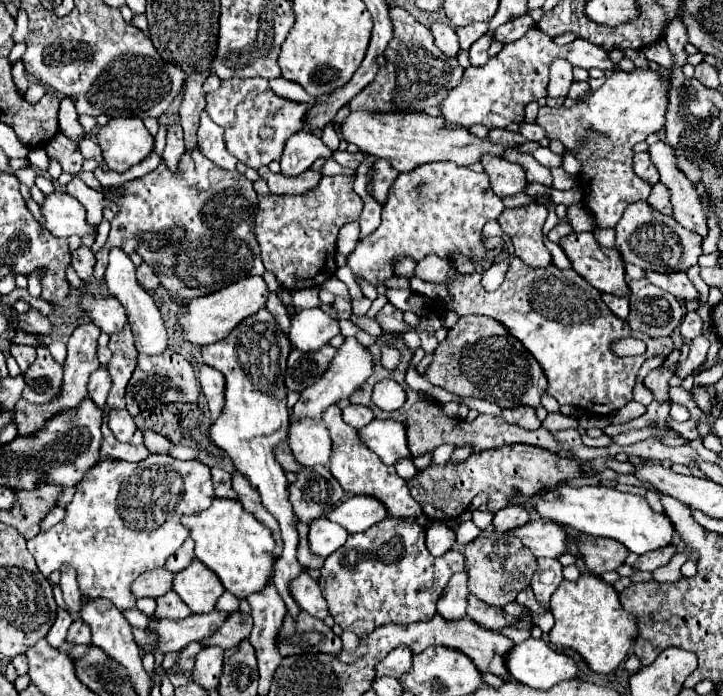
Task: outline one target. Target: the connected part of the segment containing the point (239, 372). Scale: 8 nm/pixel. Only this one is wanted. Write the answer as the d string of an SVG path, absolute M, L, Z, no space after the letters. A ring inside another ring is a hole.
M258 309L252 317L240 321L232 333L212 345L202 347L202 359L206 365L218 369L226 377L224 385L224 409L220 417L210 427L210 439L232 459L234 467L250 481L250 485L260 493L262 505L280 523L280 533L284 541L282 555L274 563L272 583L276 585L286 609L292 617L298 615L300 607L288 593L288 583L298 577L304 567L296 561L296 515L288 501L288 481L284 469L274 459L274 445L288 439L288 415L286 407L286 359L290 353L290 341L286 333L278 327L276 319L268 309Z

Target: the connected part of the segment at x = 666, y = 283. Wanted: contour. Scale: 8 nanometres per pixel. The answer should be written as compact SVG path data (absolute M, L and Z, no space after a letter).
M676 271L676 273L644 273L644 277L654 283L656 287L672 293L678 299L694 299L698 297L698 291L694 289L694 285L688 281L684 271Z

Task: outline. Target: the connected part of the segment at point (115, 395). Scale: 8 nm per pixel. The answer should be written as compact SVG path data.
M124 325L120 333L110 335L108 349L112 351L112 359L108 361L108 373L112 377L108 405L124 409L124 391L138 359L138 351L132 345L132 331L128 325Z

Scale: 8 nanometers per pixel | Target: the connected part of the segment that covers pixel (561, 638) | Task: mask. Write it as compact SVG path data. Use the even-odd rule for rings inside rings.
M582 573L578 581L562 581L552 593L550 611L556 619L548 633L550 643L576 651L594 673L606 675L614 671L626 659L638 635L636 621L622 609L614 587L592 573Z

